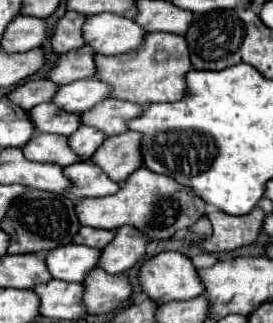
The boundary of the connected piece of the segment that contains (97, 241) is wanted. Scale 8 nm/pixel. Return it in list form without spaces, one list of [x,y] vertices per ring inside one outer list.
[[[81,227],[79,233],[75,235],[73,243],[103,249],[105,245],[109,245],[113,241],[113,237],[115,237],[115,231],[105,231],[105,229],[95,229],[95,227]]]

